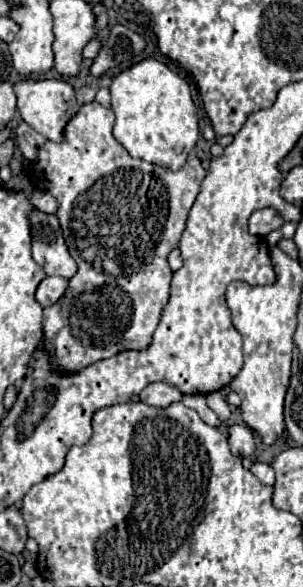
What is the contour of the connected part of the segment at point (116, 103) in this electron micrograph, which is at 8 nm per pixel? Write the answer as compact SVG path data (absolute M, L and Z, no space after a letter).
M146 58L116 74L110 84L112 110L116 114L114 138L132 158L180 170L198 142L198 116L190 96L189 82L166 64Z

